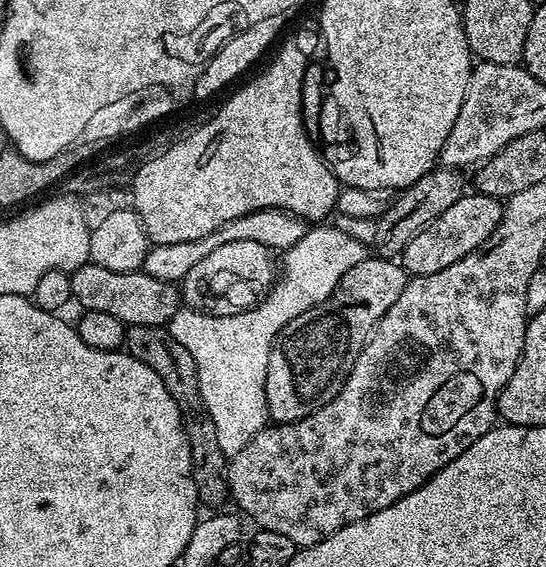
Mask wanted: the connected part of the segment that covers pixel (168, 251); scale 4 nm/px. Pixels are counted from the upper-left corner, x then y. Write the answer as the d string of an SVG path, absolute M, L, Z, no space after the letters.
M258 209L249 211L249 215L237 215L237 219L229 219L229 223L221 223L217 231L209 231L209 235L201 235L201 239L188 239L186 243L161 243L151 245L143 260L142 272L153 275L153 279L161 279L172 283L181 283L201 259L206 259L217 247L225 247L225 243L248 241L261 243L272 251L285 251L307 234L308 222L302 217L287 213L283 209Z

